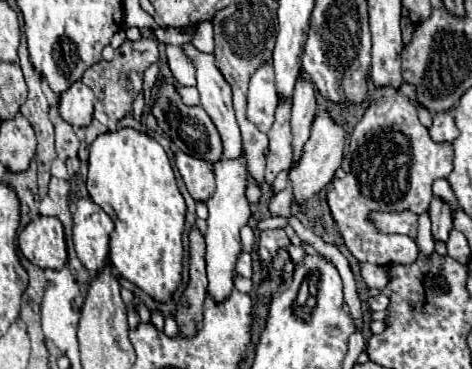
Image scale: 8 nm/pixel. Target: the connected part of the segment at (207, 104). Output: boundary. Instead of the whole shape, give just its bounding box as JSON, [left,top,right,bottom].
[185,44,243,160]

